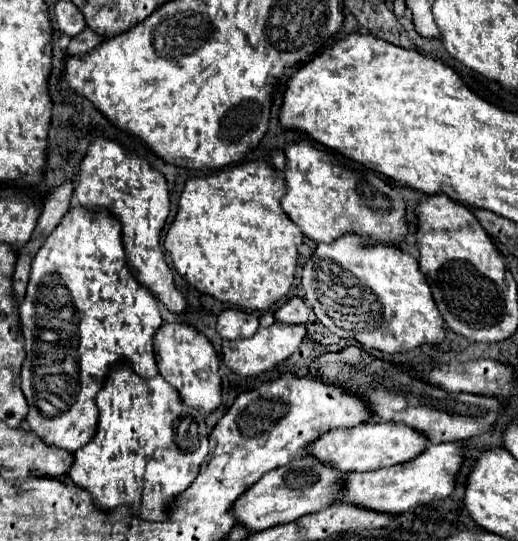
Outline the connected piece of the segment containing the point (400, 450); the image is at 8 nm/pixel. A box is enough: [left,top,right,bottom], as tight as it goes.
[307,422,425,474]

